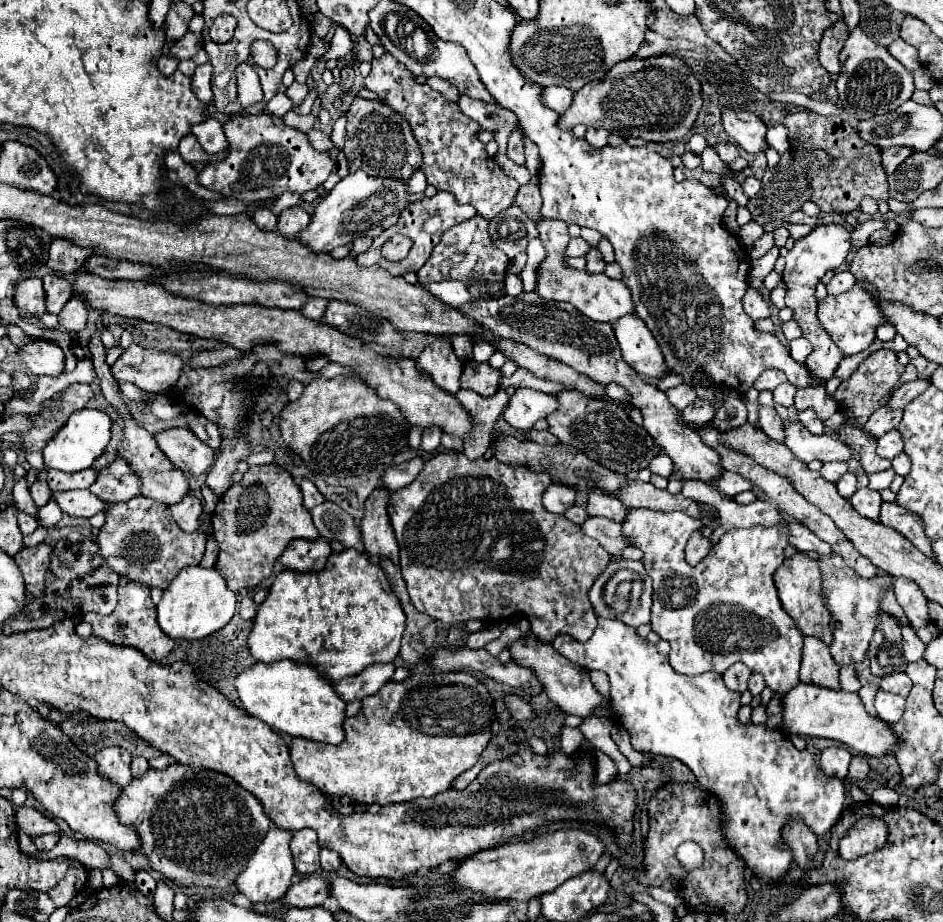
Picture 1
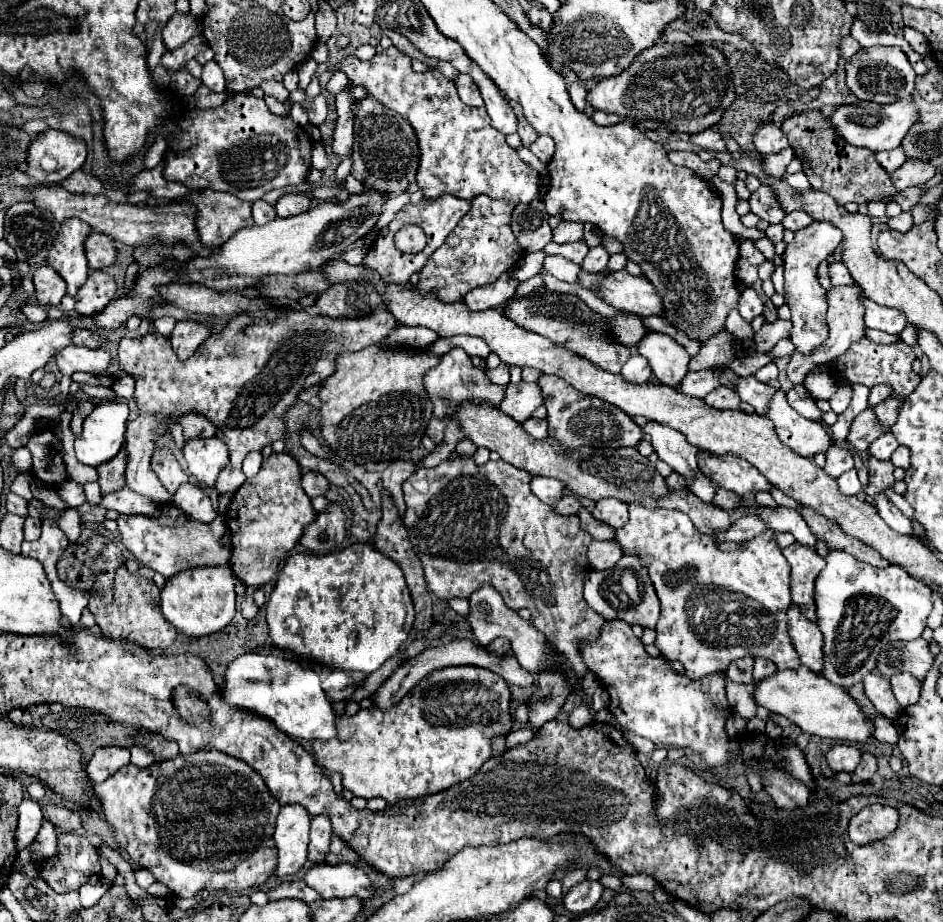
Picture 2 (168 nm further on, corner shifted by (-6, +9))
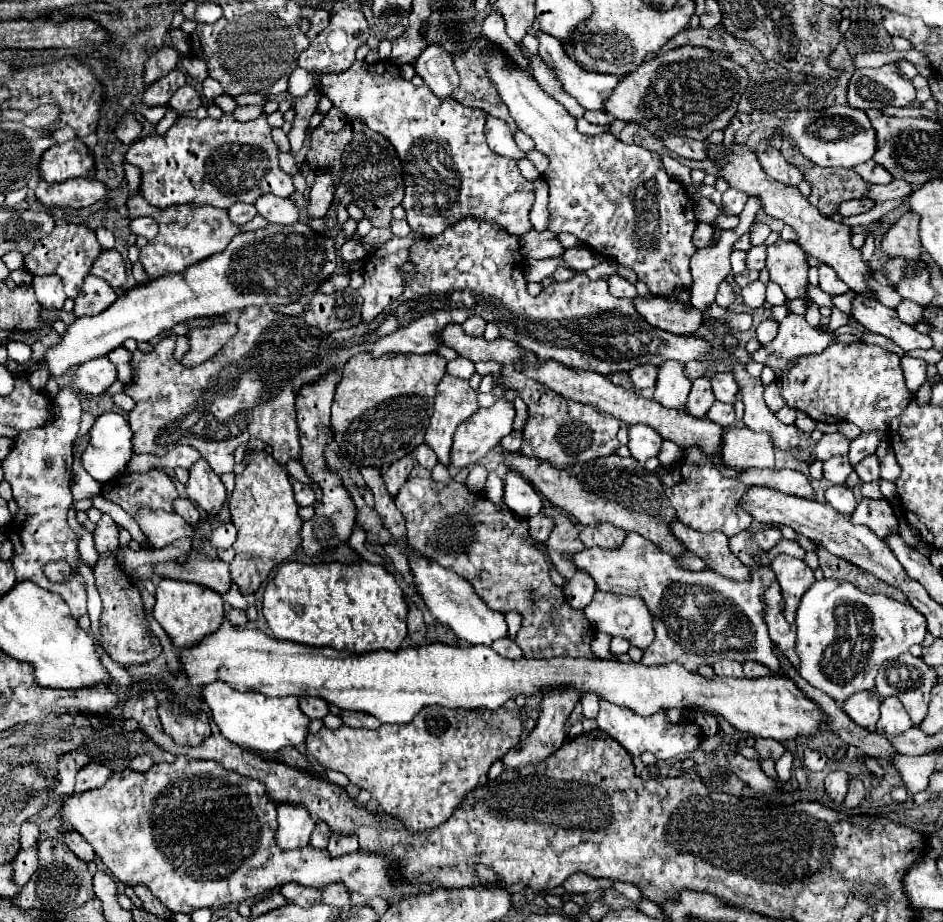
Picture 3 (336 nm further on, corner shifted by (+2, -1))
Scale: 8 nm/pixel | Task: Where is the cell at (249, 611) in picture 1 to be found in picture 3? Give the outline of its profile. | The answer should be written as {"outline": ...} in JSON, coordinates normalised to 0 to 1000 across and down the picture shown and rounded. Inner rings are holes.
{"outline":[[[244,661],[242,667],[240,667],[240,671],[242,671],[248,680],[261,680],[261,676],[263,676],[261,665],[259,665],[257,661]]]}

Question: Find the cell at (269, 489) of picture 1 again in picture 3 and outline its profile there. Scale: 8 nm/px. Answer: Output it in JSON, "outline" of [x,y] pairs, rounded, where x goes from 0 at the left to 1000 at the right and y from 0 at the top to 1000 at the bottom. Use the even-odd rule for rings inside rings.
{"outline":[[[265,487],[259,496],[259,513],[250,517],[250,528],[242,541],[246,567],[252,574],[248,589],[250,604],[244,611],[246,630],[255,637],[257,645],[265,645],[278,637],[286,619],[303,608],[320,589],[316,548],[310,537],[310,526],[303,509],[291,500],[282,489]]]}

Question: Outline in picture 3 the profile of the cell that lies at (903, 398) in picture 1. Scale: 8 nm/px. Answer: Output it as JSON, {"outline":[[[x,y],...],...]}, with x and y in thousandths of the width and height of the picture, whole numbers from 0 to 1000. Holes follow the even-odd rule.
{"outline":[[[923,467],[923,470],[912,470],[910,476],[906,476],[901,480],[901,489],[899,489],[899,498],[901,498],[901,504],[906,507],[908,502],[912,502],[916,496],[925,493],[931,485],[931,480],[935,478],[935,467]]]}

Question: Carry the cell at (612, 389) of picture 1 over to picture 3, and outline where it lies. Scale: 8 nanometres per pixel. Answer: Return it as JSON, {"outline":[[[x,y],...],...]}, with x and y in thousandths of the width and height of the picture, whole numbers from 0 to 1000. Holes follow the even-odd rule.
{"outline":[[[677,396],[674,400],[668,402],[668,411],[677,424],[694,420],[694,413],[698,409],[698,398],[696,396]]]}

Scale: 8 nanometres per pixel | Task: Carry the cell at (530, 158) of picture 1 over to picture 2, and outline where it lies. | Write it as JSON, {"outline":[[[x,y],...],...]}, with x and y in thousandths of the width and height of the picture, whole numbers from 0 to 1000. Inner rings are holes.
{"outline":[[[573,146],[564,157],[562,157],[562,164],[579,179],[583,172],[585,172],[585,166],[587,166],[587,153],[579,146]]]}

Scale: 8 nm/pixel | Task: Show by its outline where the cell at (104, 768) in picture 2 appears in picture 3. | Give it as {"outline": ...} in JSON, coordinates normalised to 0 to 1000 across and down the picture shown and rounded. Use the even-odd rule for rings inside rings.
{"outline":[[[93,828],[91,832],[87,832],[81,838],[81,860],[89,860],[95,856],[104,856],[108,854],[115,843],[119,841],[119,836],[106,828]]]}

